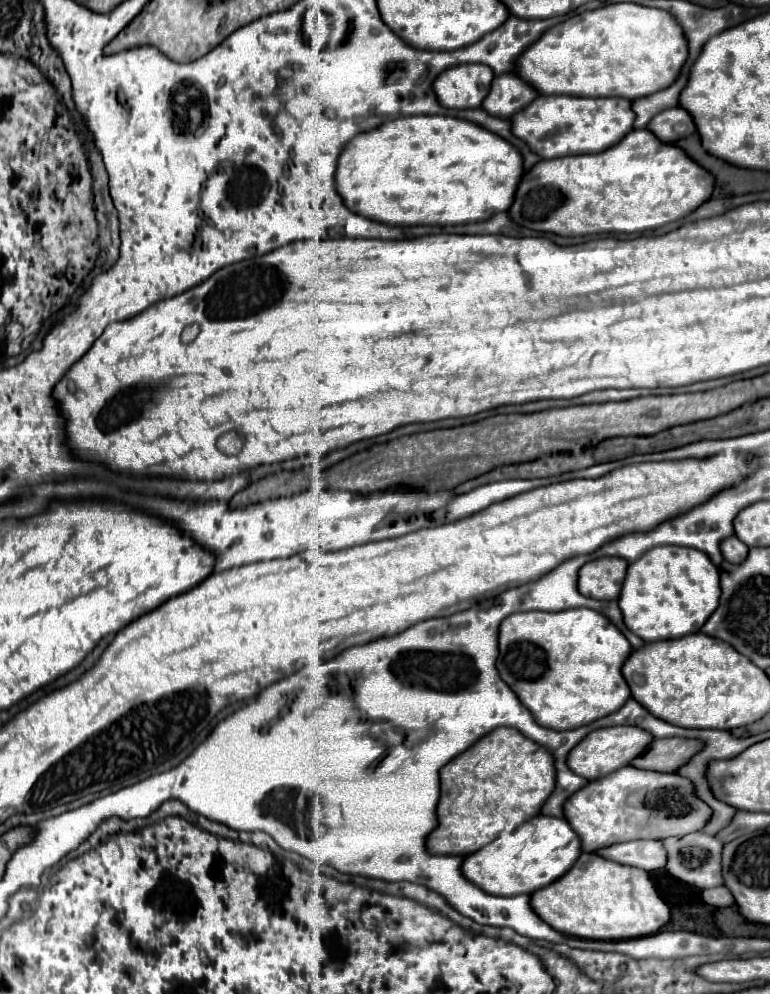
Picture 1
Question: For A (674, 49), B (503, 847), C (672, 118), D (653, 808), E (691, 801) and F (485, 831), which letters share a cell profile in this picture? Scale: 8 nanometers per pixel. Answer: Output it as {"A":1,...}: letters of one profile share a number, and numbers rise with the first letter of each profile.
{"A":1,"B":2,"C":3,"D":4,"E":4,"F":5}

